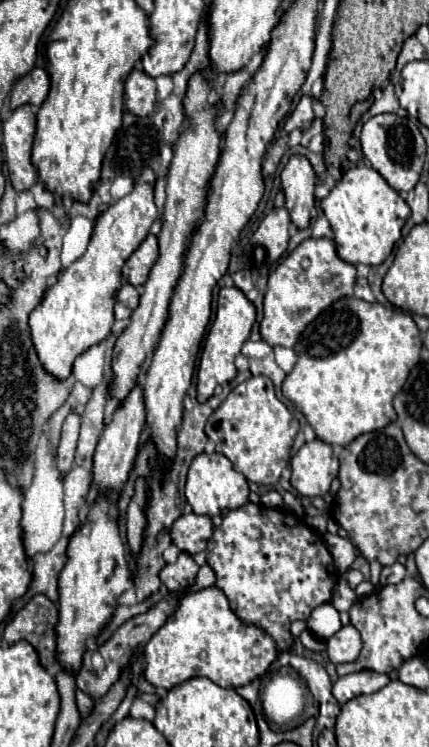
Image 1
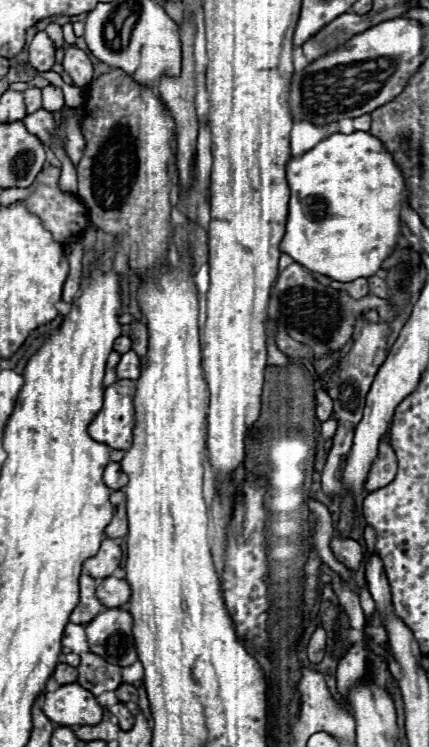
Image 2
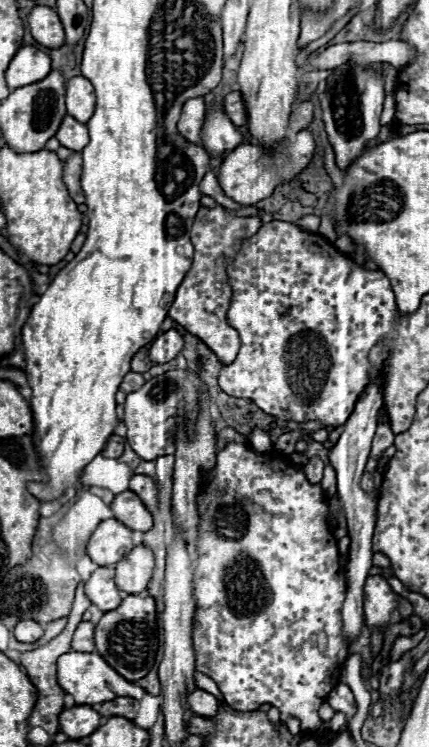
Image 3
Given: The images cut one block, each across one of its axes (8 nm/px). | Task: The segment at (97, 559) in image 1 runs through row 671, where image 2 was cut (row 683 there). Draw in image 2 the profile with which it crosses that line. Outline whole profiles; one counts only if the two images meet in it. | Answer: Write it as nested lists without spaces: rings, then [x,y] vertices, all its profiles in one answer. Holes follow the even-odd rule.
[[[78,682],[62,684],[58,690],[46,692],[44,696],[44,714],[60,726],[94,726],[102,720],[102,706],[96,702],[96,696],[82,688]]]

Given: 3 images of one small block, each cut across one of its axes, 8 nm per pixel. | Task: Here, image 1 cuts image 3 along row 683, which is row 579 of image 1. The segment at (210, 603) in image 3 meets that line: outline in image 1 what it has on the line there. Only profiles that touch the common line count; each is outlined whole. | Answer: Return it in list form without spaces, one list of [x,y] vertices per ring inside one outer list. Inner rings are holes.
[[[246,502],[238,510],[230,510],[224,516],[220,528],[208,540],[206,548],[206,564],[216,574],[216,588],[220,588],[232,612],[240,618],[240,622],[248,626],[256,626],[274,638],[278,652],[290,650],[294,646],[294,636],[290,632],[290,624],[294,620],[308,620],[310,612],[320,604],[332,598],[332,590],[338,580],[338,572],[334,560],[324,546],[322,536],[318,536],[312,528],[308,528],[302,520],[288,514],[288,510],[264,508],[262,504]]]

